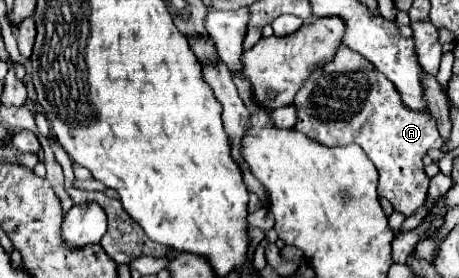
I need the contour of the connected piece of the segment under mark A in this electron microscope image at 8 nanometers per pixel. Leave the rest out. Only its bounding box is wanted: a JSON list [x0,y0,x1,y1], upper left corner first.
[295,44,443,216]

